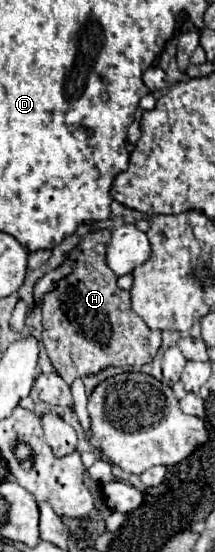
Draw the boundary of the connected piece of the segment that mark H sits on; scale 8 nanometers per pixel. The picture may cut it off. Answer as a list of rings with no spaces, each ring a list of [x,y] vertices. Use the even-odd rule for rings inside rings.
[[[95,230],[83,236],[83,240],[65,256],[65,260],[73,262],[73,272],[65,276],[63,280],[53,284],[53,290],[49,290],[43,296],[43,344],[45,350],[57,370],[57,374],[71,386],[73,380],[85,378],[85,376],[95,376],[97,372],[115,366],[115,368],[125,368],[125,366],[145,366],[149,364],[159,346],[161,346],[161,332],[151,330],[137,314],[131,310],[131,300],[129,292],[117,288],[117,276],[107,268],[105,264],[105,246],[111,240],[111,232],[105,230]]]

